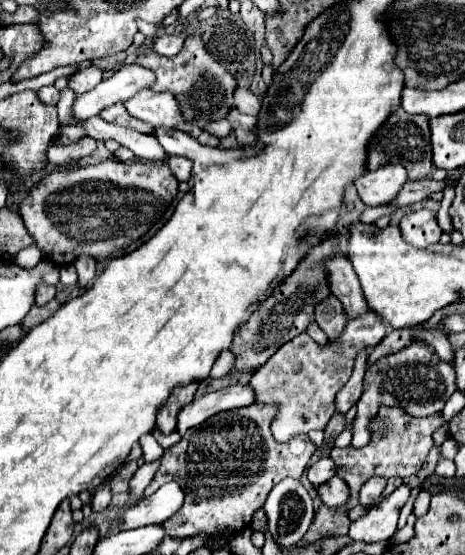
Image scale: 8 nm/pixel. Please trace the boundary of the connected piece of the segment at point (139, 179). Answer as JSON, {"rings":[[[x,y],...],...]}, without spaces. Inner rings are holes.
{"rings":[[[104,160],[94,166],[78,168],[78,170],[54,170],[44,176],[36,186],[30,188],[28,196],[20,202],[20,216],[28,234],[36,240],[36,246],[42,252],[42,260],[52,262],[56,266],[64,266],[74,262],[76,256],[88,254],[96,262],[104,262],[114,252],[128,248],[132,242],[142,238],[156,222],[158,212],[178,194],[178,180],[162,162],[118,162],[118,160]]]}

